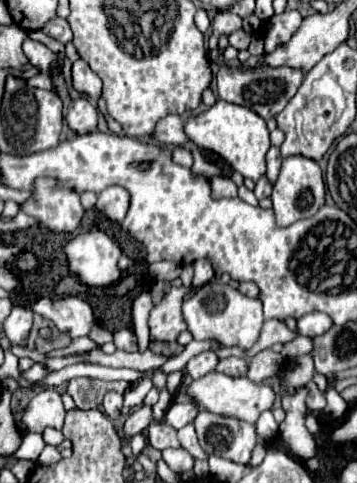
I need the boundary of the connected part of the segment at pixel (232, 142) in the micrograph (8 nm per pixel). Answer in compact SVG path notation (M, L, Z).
M218 99L206 111L188 117L188 121L184 123L184 131L192 143L196 143L200 149L218 153L222 159L230 163L234 171L240 171L244 177L256 181L260 175L266 173L266 151L270 149L270 133L266 121L258 113L242 105Z

